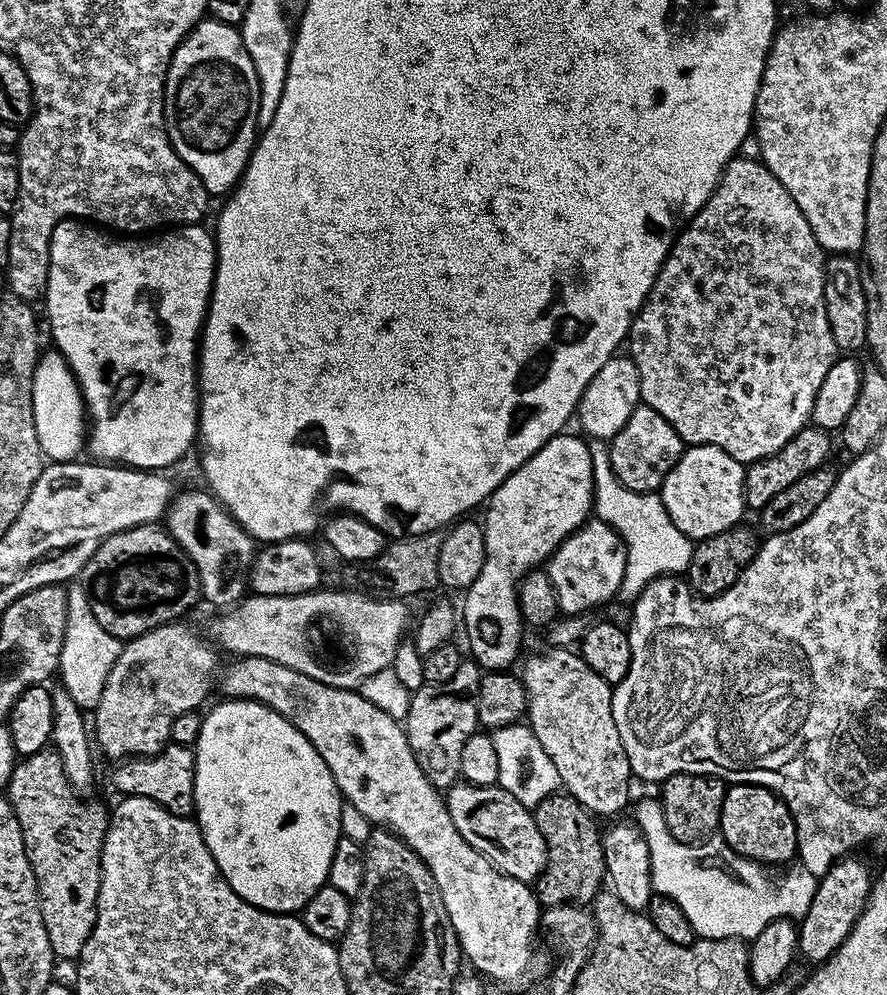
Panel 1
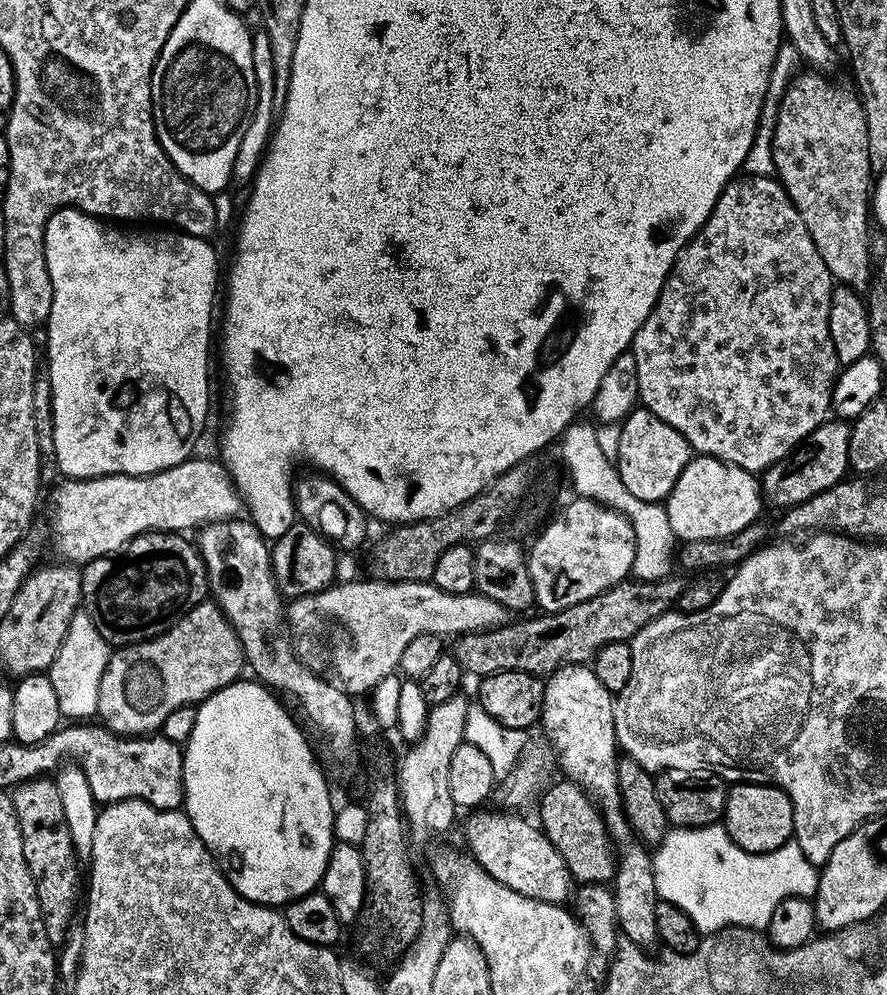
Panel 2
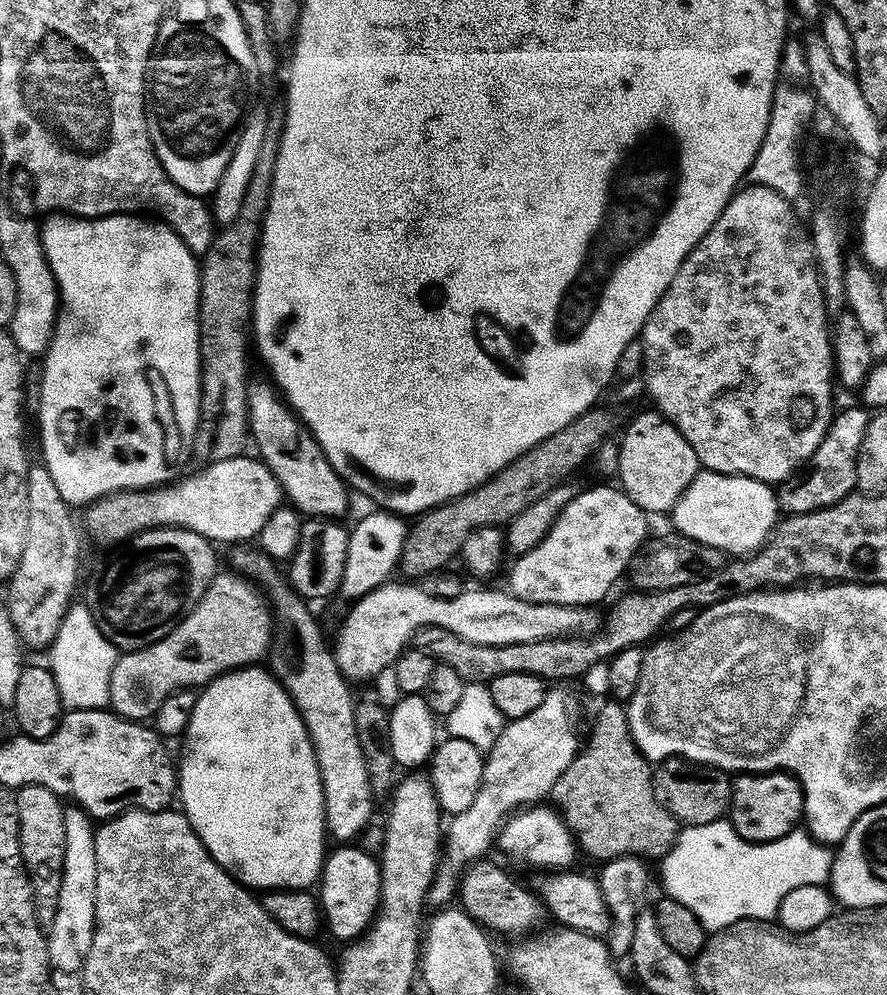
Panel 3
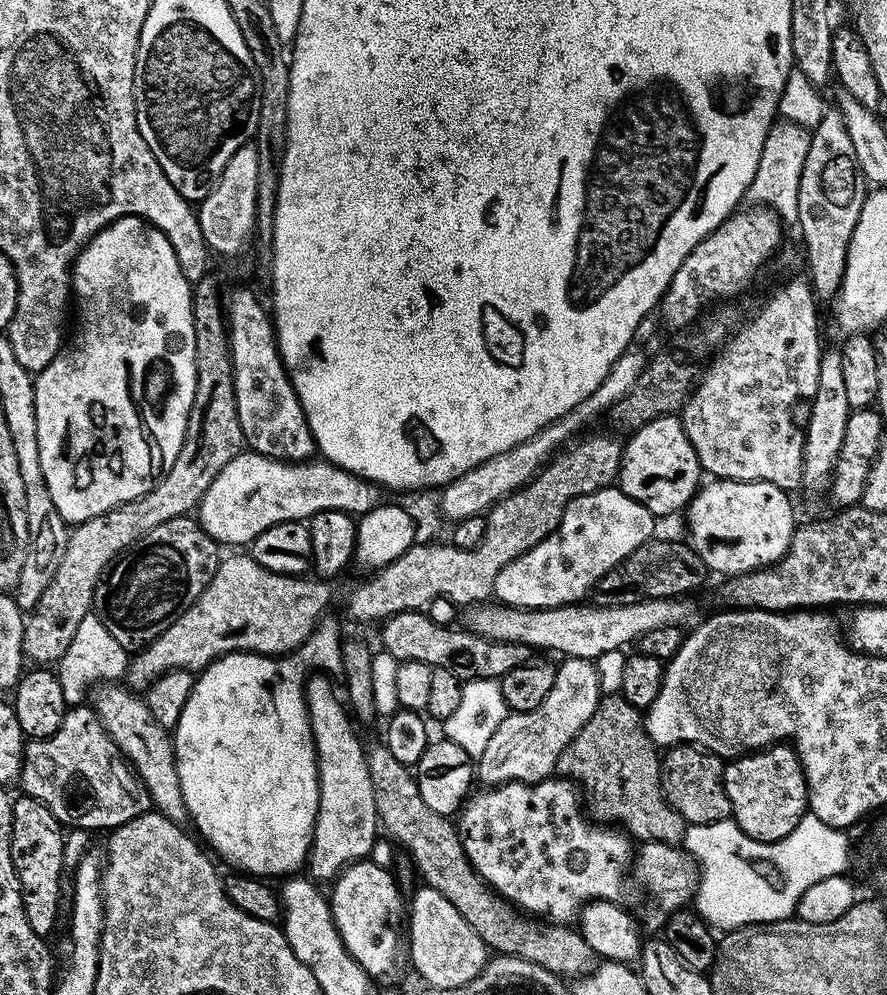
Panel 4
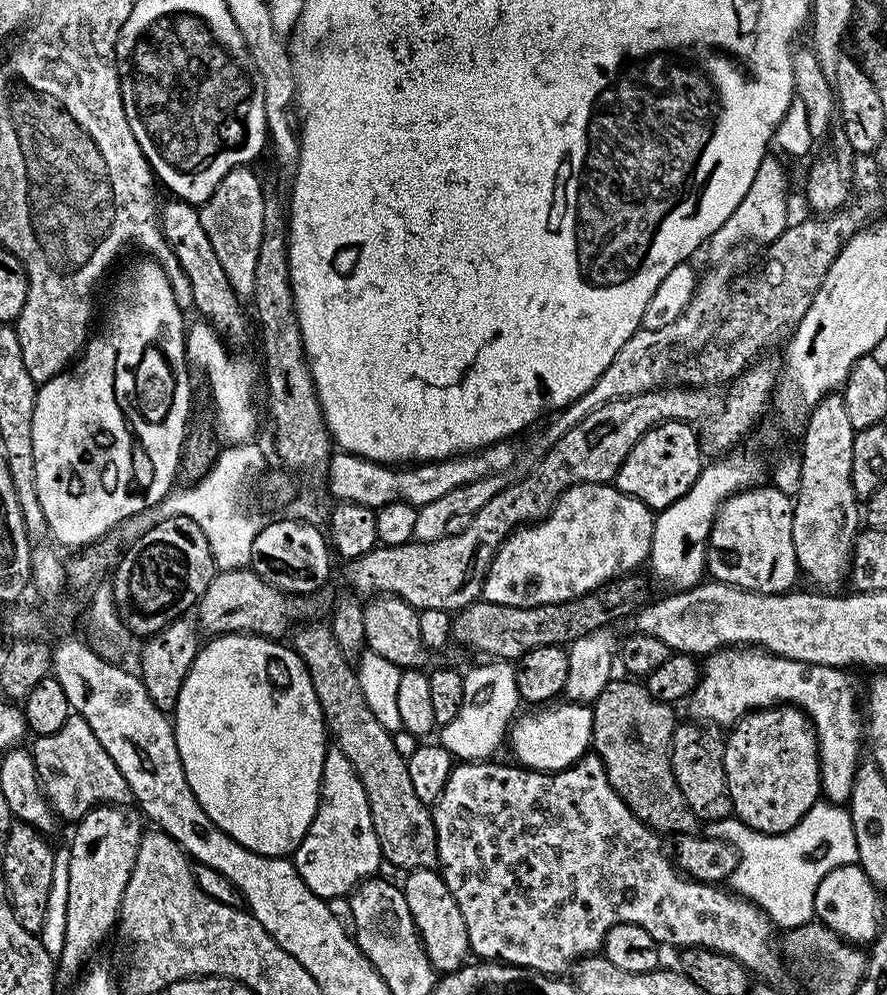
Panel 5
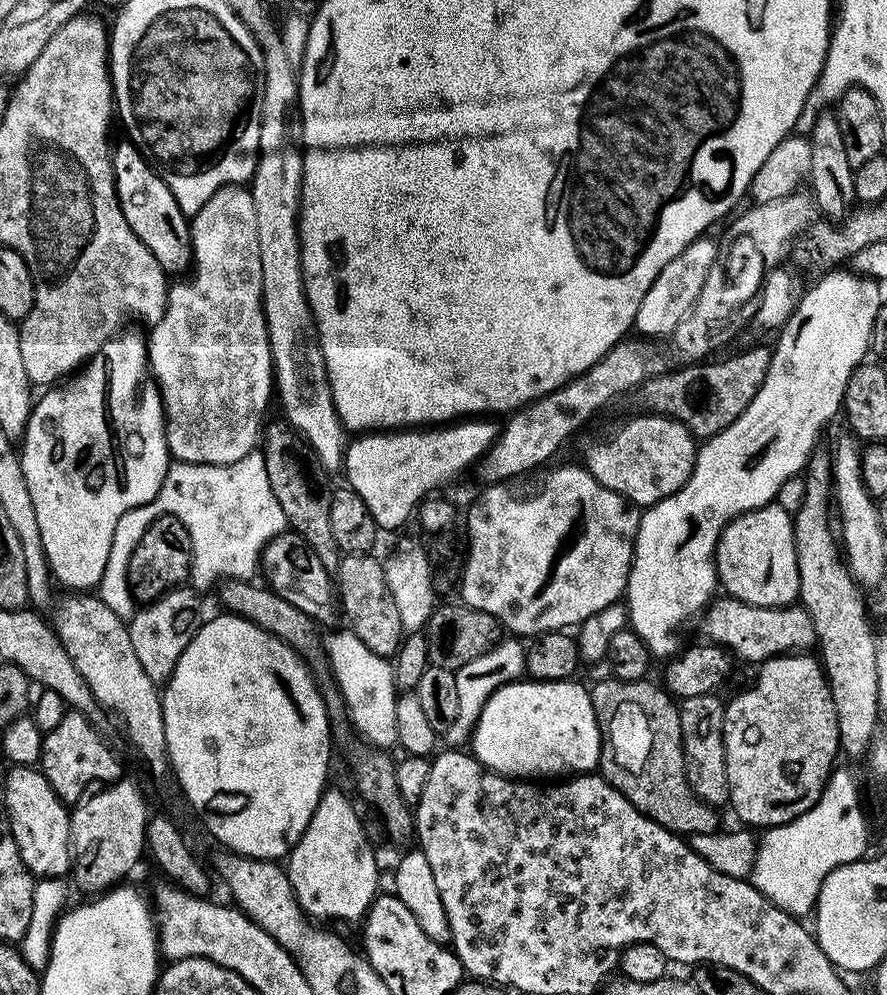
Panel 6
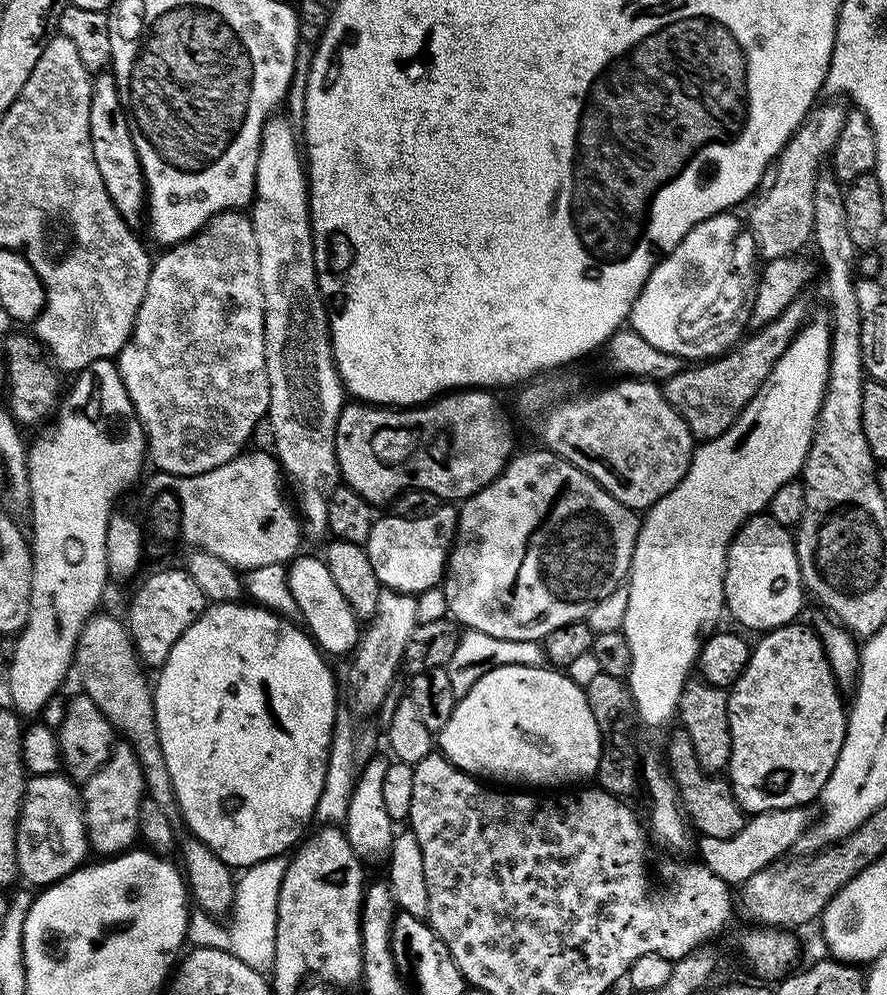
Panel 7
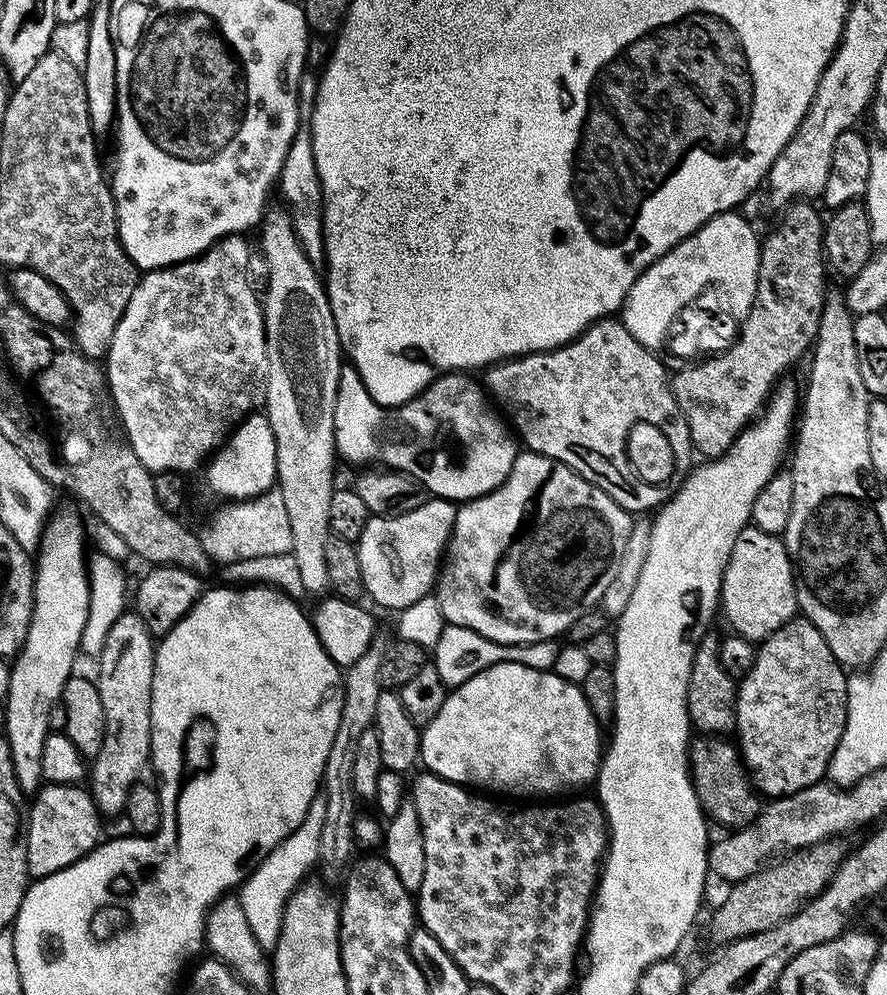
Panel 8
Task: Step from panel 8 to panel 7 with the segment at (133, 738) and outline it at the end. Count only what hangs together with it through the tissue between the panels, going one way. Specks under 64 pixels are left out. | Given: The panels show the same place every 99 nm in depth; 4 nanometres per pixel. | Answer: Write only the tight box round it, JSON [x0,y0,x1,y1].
[82,742,146,858]

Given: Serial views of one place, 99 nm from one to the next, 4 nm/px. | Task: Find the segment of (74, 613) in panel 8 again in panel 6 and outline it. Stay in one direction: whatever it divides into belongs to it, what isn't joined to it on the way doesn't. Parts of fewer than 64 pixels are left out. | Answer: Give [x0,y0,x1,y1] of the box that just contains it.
[18,332,170,590]

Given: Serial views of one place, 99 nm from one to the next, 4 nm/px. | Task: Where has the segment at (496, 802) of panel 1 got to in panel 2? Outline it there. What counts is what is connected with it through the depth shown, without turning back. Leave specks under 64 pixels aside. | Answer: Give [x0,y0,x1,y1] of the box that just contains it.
[464,810,574,904]

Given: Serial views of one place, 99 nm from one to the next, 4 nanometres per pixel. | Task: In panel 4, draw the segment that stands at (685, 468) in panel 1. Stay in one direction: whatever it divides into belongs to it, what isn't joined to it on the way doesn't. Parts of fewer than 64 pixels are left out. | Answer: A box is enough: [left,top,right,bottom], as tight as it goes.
[686,479,798,578]

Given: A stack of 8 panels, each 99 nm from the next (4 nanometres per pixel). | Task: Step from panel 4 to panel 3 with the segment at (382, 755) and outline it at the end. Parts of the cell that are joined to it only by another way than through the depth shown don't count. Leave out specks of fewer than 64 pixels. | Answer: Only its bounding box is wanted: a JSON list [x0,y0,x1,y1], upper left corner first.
[458,858,546,938]

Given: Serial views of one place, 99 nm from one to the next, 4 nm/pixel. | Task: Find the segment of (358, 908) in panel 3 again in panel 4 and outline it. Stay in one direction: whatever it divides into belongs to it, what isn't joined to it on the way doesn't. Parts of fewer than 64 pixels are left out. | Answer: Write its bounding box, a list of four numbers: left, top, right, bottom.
[330,858,406,978]

